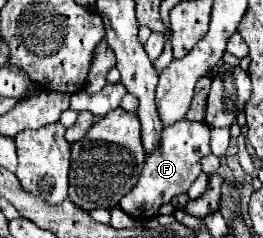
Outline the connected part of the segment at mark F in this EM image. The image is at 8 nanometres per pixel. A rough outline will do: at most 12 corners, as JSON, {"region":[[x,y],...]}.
{"region":[[204,122],[162,130],[138,184],[120,208],[140,220],[202,174]]}

